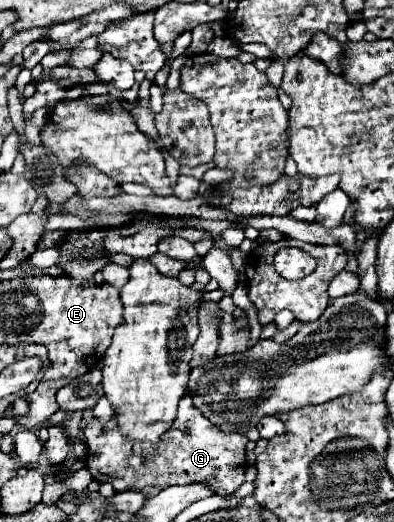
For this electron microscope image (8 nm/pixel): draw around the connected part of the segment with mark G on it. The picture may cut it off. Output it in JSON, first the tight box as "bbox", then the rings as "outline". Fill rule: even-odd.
{"bbox":[85,396,247,498],"outline":[[[183,396],[183,400],[179,401],[177,417],[185,417],[185,420],[189,418],[189,428],[185,428],[185,424],[179,424],[177,418],[173,424],[173,432],[167,432],[159,444],[129,442],[119,432],[115,418],[111,418],[107,424],[101,424],[93,418],[91,424],[85,426],[89,452],[85,462],[87,470],[97,482],[109,482],[117,492],[137,490],[143,492],[147,498],[155,496],[167,486],[195,482],[205,482],[215,494],[221,494],[223,498],[231,496],[245,482],[247,464],[245,460],[241,460],[241,464],[229,464],[227,440],[231,440],[231,436],[241,434],[221,432],[199,410],[193,408],[189,396]]]}

